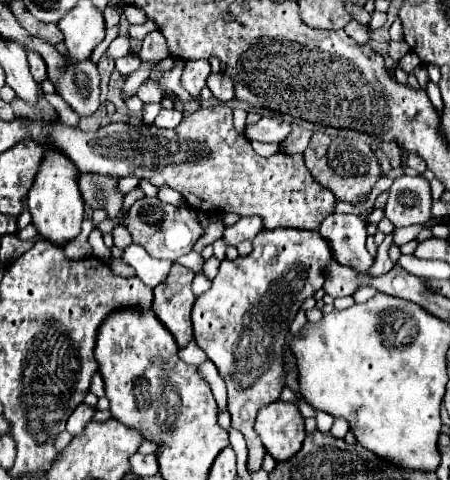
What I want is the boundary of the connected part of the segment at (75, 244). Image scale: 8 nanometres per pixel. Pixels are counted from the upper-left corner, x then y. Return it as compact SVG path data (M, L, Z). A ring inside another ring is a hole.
M85 219L83 221L83 231L81 235L75 239L75 241L70 241L64 245L65 256L71 260L85 259L89 257L91 253L91 245L89 245L89 233L91 233L91 219Z

